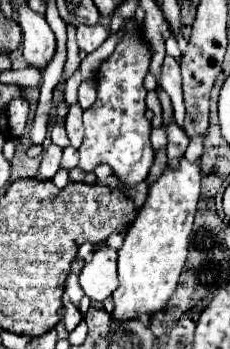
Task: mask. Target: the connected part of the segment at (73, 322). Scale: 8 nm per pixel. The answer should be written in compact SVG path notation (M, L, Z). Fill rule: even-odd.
M68 303L66 307L64 307L64 319L62 319L62 323L66 325L66 331L70 333L70 331L74 331L76 329L76 325L82 321L82 313L78 311L78 307L76 305L72 305L72 303Z

